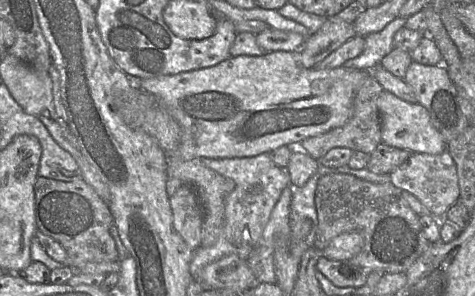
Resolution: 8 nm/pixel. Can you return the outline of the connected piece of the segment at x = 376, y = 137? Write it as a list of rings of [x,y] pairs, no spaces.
[[[372,74],[368,75],[355,94],[351,118],[341,127],[303,140],[300,142],[298,149],[305,151],[316,160],[319,160],[329,150],[336,147],[345,147],[353,151],[371,154],[381,143],[381,120],[377,107],[377,99],[383,90],[383,87],[374,76]]]

